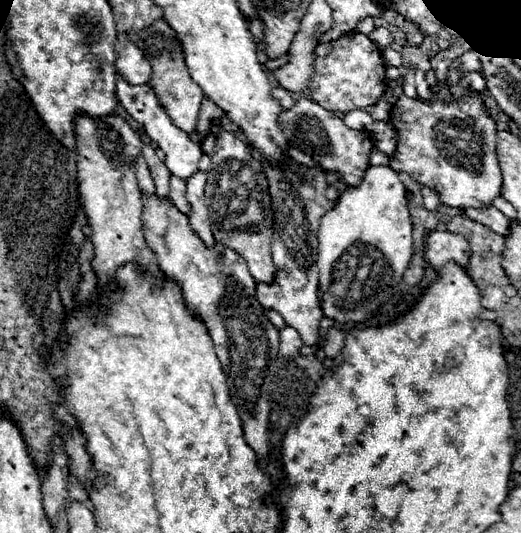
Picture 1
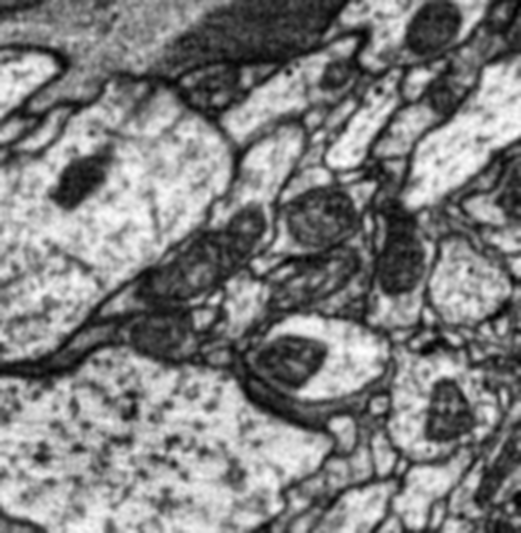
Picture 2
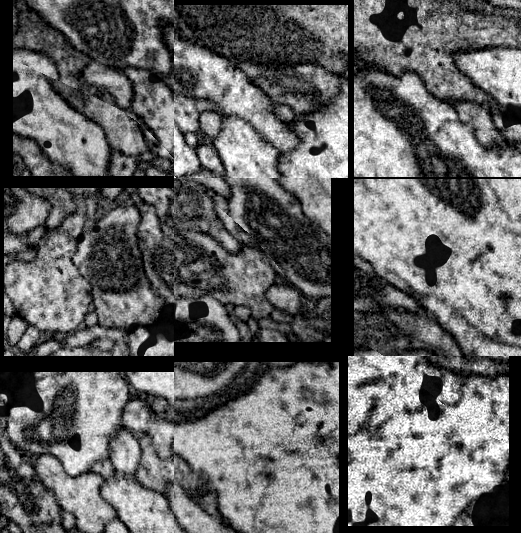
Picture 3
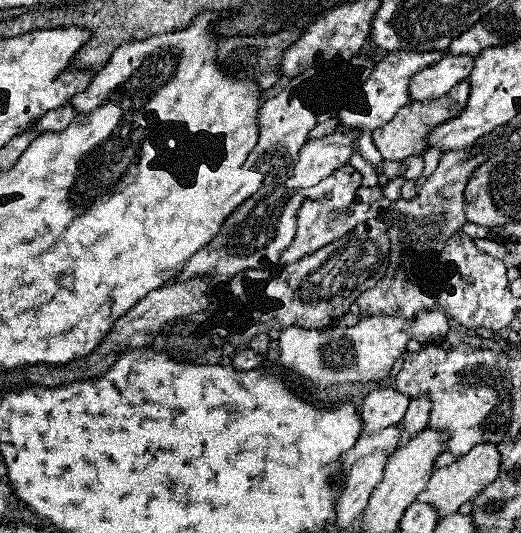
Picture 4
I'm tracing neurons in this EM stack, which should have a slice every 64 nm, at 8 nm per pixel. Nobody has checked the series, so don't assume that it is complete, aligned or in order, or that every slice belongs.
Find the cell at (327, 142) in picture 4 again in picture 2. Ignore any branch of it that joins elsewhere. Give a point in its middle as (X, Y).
(314, 178)

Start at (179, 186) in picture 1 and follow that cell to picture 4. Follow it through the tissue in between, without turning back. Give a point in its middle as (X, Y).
(325, 129)

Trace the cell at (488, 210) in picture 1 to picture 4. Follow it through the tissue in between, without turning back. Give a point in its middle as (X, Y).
(419, 413)

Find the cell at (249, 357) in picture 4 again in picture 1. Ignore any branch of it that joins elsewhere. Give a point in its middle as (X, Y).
(333, 345)

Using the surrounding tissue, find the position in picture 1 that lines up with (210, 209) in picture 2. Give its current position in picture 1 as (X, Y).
(190, 296)

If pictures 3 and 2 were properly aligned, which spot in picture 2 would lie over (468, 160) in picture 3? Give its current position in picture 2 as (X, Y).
(66, 155)

